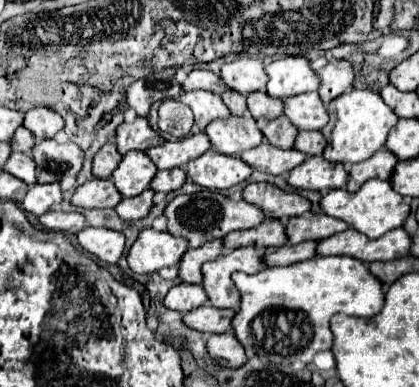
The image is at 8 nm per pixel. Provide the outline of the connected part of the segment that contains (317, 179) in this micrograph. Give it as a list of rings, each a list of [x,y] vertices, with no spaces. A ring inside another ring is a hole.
[[[321,155],[307,157],[299,167],[289,171],[287,185],[293,189],[311,189],[311,191],[329,191],[341,189],[347,185],[347,171],[343,165],[333,165]]]

